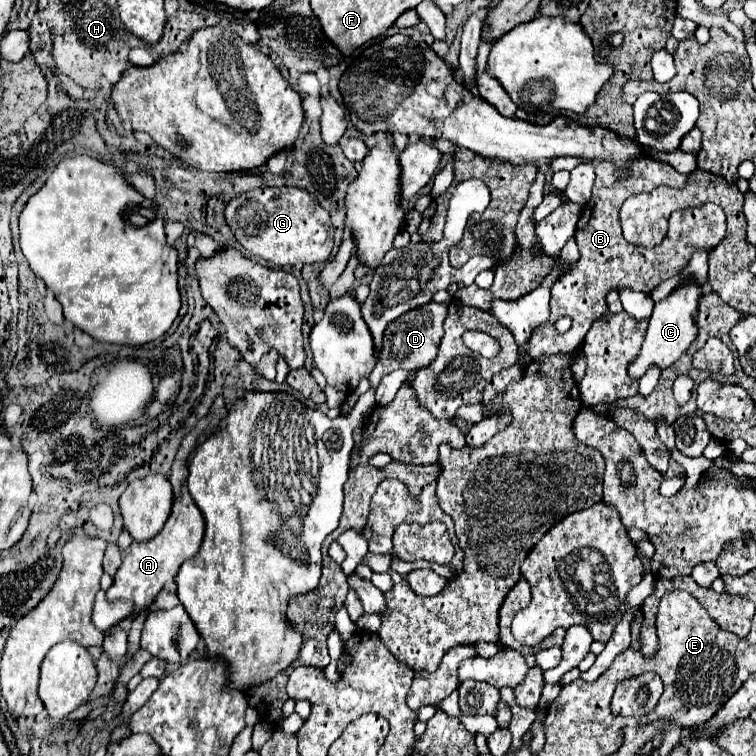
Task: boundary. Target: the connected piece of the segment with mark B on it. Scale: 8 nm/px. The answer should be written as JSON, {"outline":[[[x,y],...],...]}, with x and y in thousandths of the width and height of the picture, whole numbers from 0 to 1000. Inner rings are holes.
{"outline":[[[862,210],[862,216],[852,216],[847,226],[852,226],[847,237],[841,237],[841,231],[836,231],[836,237],[820,237],[820,231],[815,231],[815,226],[804,221],[804,216],[788,216],[788,242],[783,250],[783,282],[780,282],[780,290],[762,303],[762,324],[767,332],[767,343],[757,351],[751,361],[746,361],[730,377],[728,427],[733,427],[743,417],[754,417],[757,435],[746,443],[738,443],[733,430],[714,430],[704,440],[698,459],[688,459],[688,470],[693,464],[698,464],[704,475],[720,475],[730,470],[754,470],[772,451],[780,430],[794,419],[799,419],[799,414],[804,414],[802,390],[807,385],[836,382],[836,385],[860,388],[870,374],[897,364],[897,358],[902,358],[913,348],[913,340],[921,329],[944,329],[958,316],[960,287],[955,274],[947,269],[931,269],[923,274],[892,279],[886,284],[884,308],[873,324],[854,329],[854,327],[831,321],[823,311],[820,287],[817,287],[823,269],[836,258],[857,255],[873,245],[902,250],[910,239],[910,231],[894,226],[886,216],[870,213],[870,210]]]}

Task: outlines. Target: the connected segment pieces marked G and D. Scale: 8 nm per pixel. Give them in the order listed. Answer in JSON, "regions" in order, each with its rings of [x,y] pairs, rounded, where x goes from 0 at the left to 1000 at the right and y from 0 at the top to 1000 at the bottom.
{"regions":[[[[349,247],[320,255],[296,276],[299,292],[312,319],[336,340],[368,353],[423,348],[437,340],[442,300],[437,284],[394,247]]],[[[566,401],[561,406],[550,406],[529,422],[521,422],[508,438],[508,456],[500,470],[500,480],[489,496],[489,515],[497,517],[505,499],[524,491],[524,488],[556,488],[563,485],[579,467],[579,454],[585,446],[585,427],[590,422],[590,403],[587,401]]]]}

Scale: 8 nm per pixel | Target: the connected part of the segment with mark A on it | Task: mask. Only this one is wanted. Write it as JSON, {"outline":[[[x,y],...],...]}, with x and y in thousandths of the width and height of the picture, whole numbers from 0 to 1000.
{"outline":[[[241,644],[241,657],[230,663],[228,681],[217,694],[217,700],[212,702],[212,708],[206,708],[206,713],[196,718],[172,721],[172,729],[164,734],[159,753],[151,761],[148,776],[140,782],[143,795],[156,795],[156,792],[175,795],[177,798],[175,816],[193,808],[204,798],[204,790],[214,782],[220,769],[228,769],[233,763],[238,747],[262,731],[267,713],[270,713],[270,684],[259,671],[257,660],[251,657],[249,647]]]}

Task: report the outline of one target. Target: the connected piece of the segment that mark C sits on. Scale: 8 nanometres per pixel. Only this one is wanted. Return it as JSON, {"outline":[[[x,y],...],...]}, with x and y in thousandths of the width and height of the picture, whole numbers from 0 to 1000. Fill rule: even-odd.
{"outline":[[[913,369],[913,372],[905,372],[899,380],[894,380],[881,396],[876,396],[873,401],[865,403],[865,414],[857,425],[860,430],[857,430],[857,440],[854,440],[849,464],[841,472],[841,478],[836,480],[836,485],[831,485],[831,493],[839,501],[847,501],[860,483],[870,483],[876,488],[889,483],[913,459],[913,454],[923,443],[921,417],[923,417],[926,393],[929,393],[929,380]]]}

